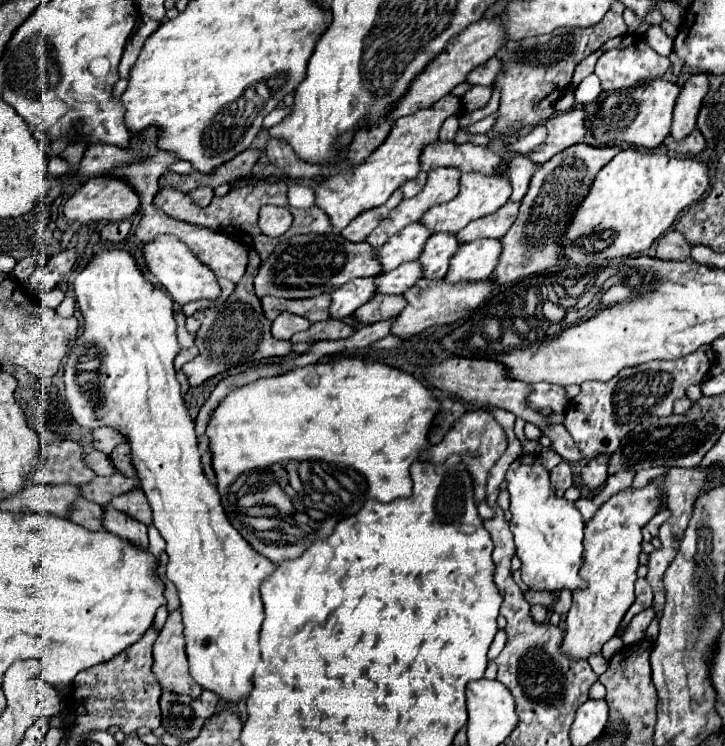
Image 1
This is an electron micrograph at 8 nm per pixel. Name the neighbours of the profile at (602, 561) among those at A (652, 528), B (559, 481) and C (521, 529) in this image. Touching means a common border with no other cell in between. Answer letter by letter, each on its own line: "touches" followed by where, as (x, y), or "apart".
A: touches (649, 520)
B: apart
C: touches (582, 563)

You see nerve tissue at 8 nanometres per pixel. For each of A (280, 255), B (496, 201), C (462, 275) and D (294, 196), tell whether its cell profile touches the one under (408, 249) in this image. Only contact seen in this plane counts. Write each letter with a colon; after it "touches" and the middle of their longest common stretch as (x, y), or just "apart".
A: touches (377, 260)
B: touches (425, 226)
C: apart
D: apart

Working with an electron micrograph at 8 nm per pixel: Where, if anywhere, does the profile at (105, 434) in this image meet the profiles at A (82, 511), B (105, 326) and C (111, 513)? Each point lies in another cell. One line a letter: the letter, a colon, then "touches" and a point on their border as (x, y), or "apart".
A: apart
B: touches (113, 429)
C: apart

